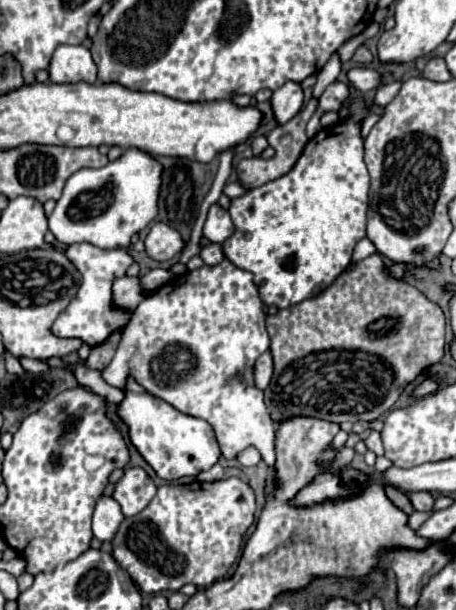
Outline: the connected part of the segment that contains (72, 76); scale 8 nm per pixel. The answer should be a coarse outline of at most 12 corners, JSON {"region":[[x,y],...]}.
{"region":[[59,46],[47,72],[57,84],[97,82],[85,46]]}

